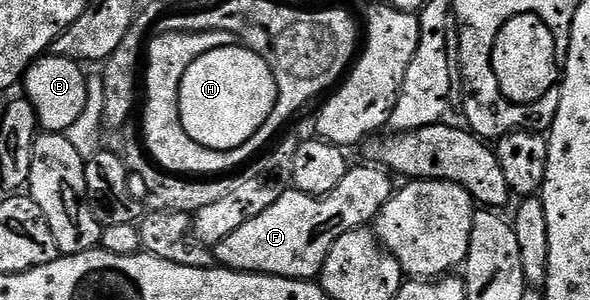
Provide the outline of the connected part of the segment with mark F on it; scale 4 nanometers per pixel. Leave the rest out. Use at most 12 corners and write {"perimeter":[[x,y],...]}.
{"perimeter":[[382,167],[294,190],[215,245],[234,272],[314,281],[392,198]]}

